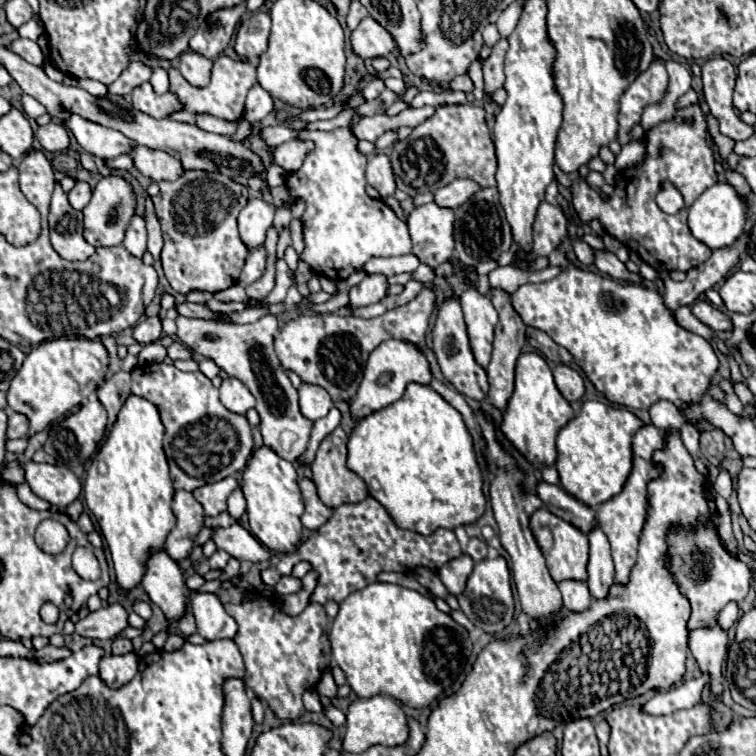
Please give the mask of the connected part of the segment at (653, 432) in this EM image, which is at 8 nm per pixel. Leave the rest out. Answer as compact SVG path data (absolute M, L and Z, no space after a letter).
M644 425L634 435L632 447L634 447L634 467L632 467L632 473L630 473L622 493L608 499L606 503L602 503L598 507L598 523L600 523L600 529L604 531L604 535L610 541L612 559L614 559L614 565L616 565L614 579L616 579L618 585L626 585L630 581L630 569L636 565L636 559L638 559L638 541L640 541L640 533L642 533L642 527L646 523L646 513L648 513L646 485L652 479L658 479L662 475L662 465L652 463L654 451L664 449L664 441L660 437L660 431L654 425Z

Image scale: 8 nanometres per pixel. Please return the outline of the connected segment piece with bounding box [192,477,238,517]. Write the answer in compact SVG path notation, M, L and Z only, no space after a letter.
M226 477L222 481L198 487L192 495L200 501L200 505L204 507L204 515L206 517L216 517L218 513L226 511L226 499L228 495L238 487L236 477Z

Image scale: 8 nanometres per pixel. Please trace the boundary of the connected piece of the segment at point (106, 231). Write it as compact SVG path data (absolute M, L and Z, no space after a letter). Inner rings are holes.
M108 175L98 181L92 191L92 201L84 207L84 239L94 247L116 247L122 243L130 219L136 215L136 197L130 181L118 175Z

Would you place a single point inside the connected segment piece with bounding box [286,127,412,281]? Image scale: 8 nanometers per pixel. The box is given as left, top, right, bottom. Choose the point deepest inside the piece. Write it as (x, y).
(343, 227)

